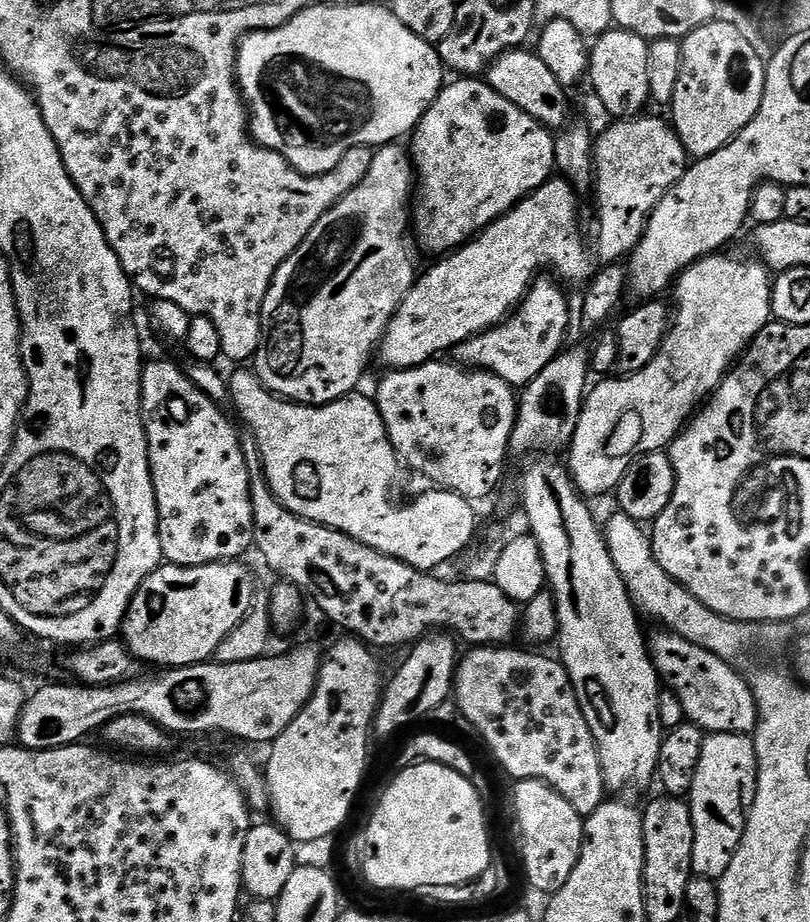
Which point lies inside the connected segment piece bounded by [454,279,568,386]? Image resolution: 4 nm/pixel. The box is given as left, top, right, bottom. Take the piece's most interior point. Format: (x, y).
(518, 349)

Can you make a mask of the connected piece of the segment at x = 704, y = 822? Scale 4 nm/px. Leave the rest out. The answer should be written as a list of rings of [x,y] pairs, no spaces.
[[[713,732],[705,735],[700,747],[700,757],[694,774],[692,791],[686,797],[694,822],[692,870],[695,875],[707,880],[719,881],[720,876],[726,874],[726,870],[742,842],[742,834],[748,821],[748,812],[752,809],[755,797],[756,747],[752,744],[752,736],[739,732]]]

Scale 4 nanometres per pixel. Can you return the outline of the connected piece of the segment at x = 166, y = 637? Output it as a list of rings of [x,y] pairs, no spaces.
[[[239,559],[222,560],[215,564],[199,564],[193,568],[177,564],[161,563],[159,568],[148,575],[138,586],[134,598],[124,615],[122,640],[133,657],[139,661],[150,660],[165,669],[185,668],[191,664],[203,664],[216,655],[218,646],[238,628],[239,624],[252,612],[256,584],[252,572]]]

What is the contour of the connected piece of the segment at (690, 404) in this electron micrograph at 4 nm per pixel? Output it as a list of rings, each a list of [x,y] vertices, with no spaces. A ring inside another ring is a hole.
[[[724,255],[703,256],[676,277],[676,308],[674,304],[667,337],[660,343],[655,358],[639,372],[620,378],[624,380],[601,379],[604,381],[593,392],[591,389],[587,393],[584,409],[580,412],[580,420],[576,423],[571,445],[567,449],[568,460],[566,459],[572,483],[581,496],[591,498],[604,496],[607,492],[608,495],[615,493],[622,474],[626,474],[637,453],[665,451],[689,423],[698,405],[707,401],[710,394],[720,387],[730,366],[735,365],[737,359],[743,356],[752,339],[773,319],[773,281],[769,269],[756,258],[739,260],[736,256]]]

